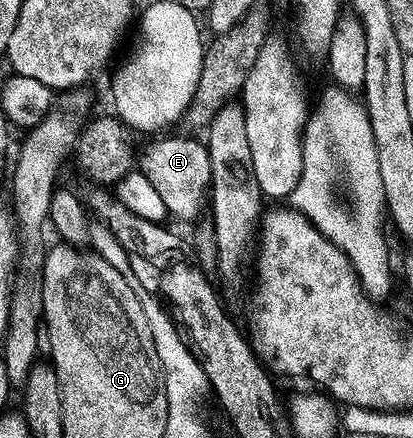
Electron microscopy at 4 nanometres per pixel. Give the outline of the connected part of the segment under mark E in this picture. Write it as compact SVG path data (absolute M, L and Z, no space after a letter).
M167 137L153 142L137 157L137 169L151 182L163 205L167 207L172 218L191 221L201 211L206 210L209 201L211 181L211 161L209 149L202 140L189 137Z

